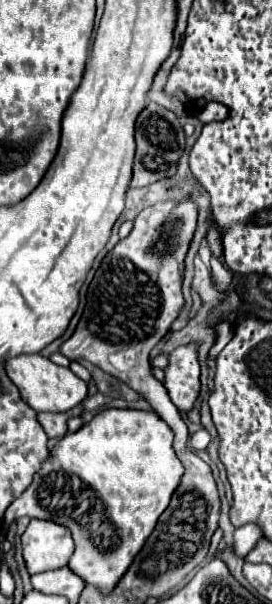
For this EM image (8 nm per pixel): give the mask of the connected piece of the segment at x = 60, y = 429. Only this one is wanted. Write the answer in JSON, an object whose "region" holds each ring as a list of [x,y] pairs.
{"region":[[[81,403],[74,407],[72,411],[68,411],[68,413],[38,413],[38,423],[42,425],[42,429],[46,431],[46,435],[48,435],[50,439],[52,439],[52,437],[60,439],[60,437],[64,437],[64,435],[68,433],[68,427],[66,427],[68,417],[80,415],[83,409],[84,407]]]}

